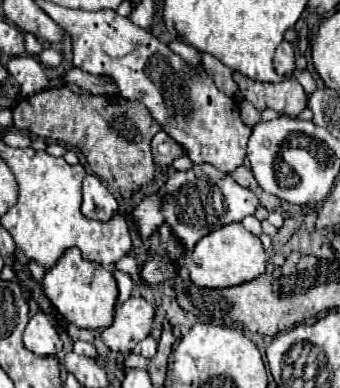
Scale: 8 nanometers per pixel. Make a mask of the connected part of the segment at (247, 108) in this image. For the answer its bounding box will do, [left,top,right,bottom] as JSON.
[240,101,260,127]

